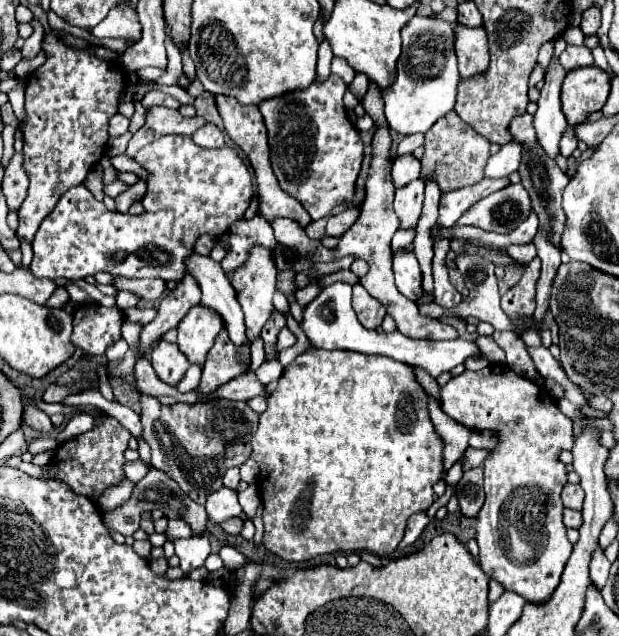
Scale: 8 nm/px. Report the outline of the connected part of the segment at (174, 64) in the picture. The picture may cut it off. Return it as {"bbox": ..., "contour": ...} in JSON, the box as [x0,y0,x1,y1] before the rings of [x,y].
{"bbox":[157,37,181,86],"contour":[[[167,37],[167,57],[169,57],[167,73],[161,79],[157,79],[157,81],[165,83],[167,86],[177,85],[177,81],[181,77],[181,53],[177,51],[177,47],[171,43],[169,37]]]}

